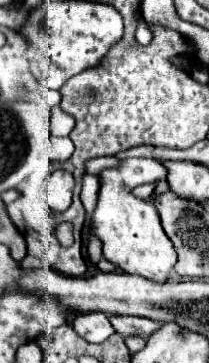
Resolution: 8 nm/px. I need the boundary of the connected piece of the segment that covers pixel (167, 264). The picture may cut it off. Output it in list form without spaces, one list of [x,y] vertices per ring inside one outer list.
[[[124,159],[118,167],[102,169],[98,173],[100,191],[98,203],[90,217],[90,233],[102,241],[104,257],[114,263],[118,269],[130,275],[140,275],[150,281],[166,281],[176,263],[176,251],[166,237],[158,211],[152,203],[142,201],[132,195],[132,189],[150,183],[156,179],[164,179],[166,169],[154,159]]]

